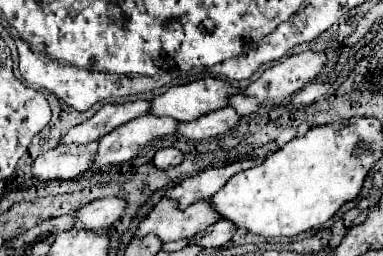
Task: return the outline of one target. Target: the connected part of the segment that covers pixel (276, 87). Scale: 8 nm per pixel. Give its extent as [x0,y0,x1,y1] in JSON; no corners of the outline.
[228,51,326,115]

